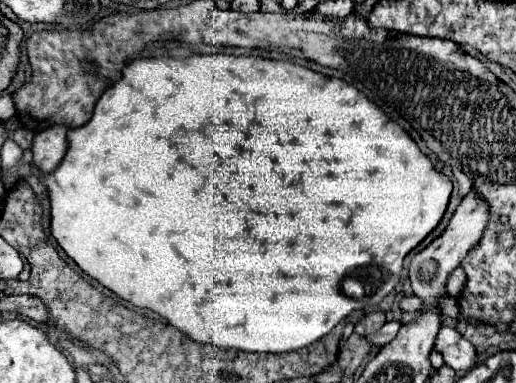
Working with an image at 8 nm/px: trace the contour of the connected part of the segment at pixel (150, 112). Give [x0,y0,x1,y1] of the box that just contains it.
[40,54,454,354]

